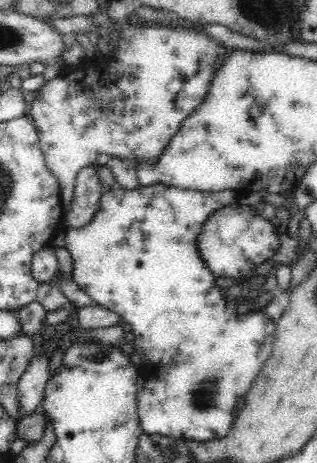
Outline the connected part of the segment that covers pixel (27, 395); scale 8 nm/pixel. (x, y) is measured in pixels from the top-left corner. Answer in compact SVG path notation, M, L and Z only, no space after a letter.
M38 352L38 357L31 359L20 378L17 401L22 416L32 415L42 407L45 387L51 377L48 373L48 362L48 354L40 355Z

